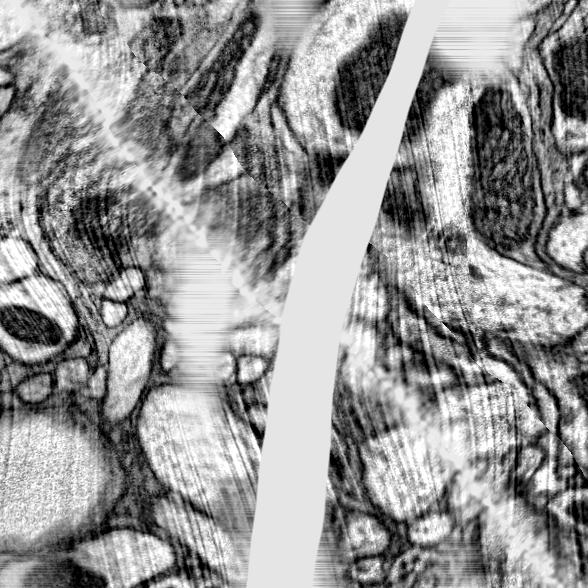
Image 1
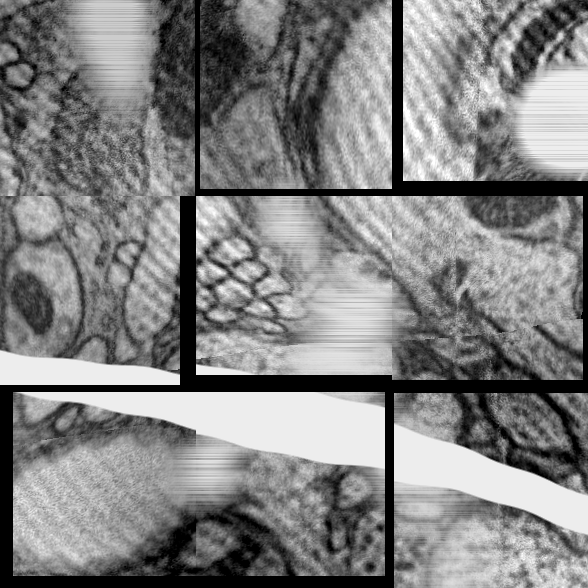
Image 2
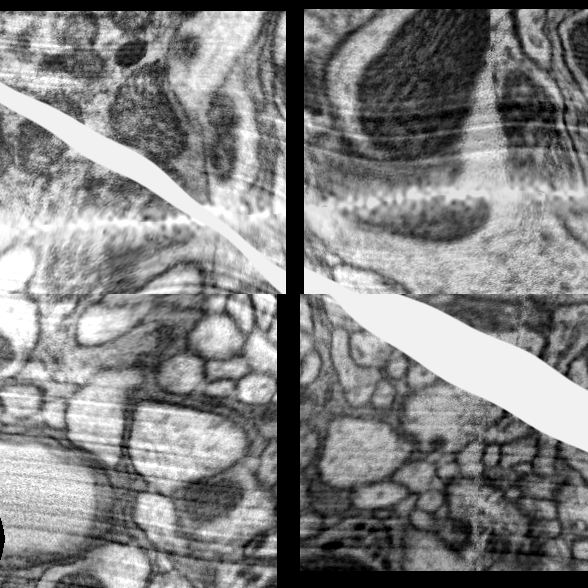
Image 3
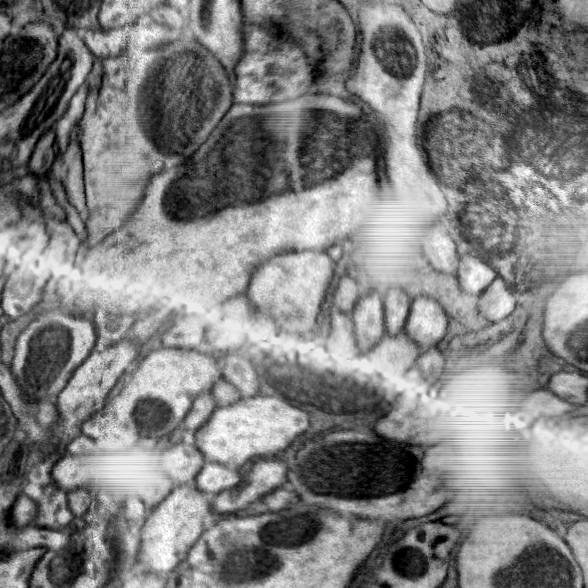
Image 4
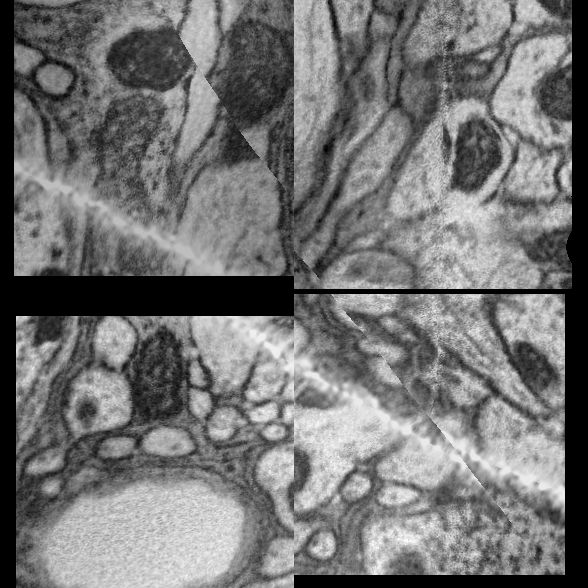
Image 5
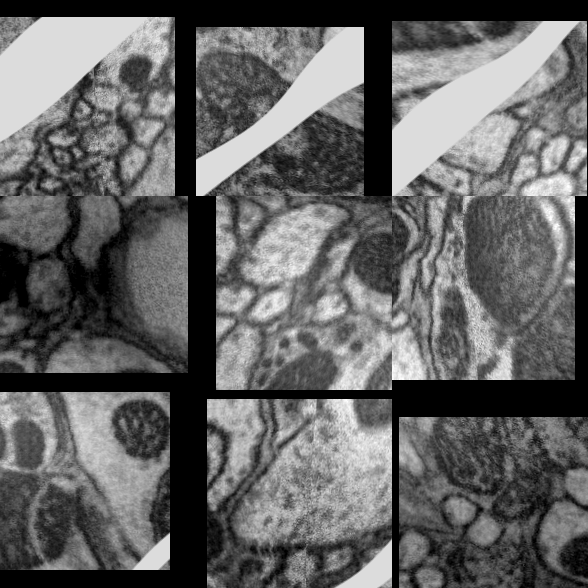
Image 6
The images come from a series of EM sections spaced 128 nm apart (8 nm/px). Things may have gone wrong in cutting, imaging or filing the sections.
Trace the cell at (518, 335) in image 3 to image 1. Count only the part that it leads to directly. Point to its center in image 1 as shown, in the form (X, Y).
(502, 415)

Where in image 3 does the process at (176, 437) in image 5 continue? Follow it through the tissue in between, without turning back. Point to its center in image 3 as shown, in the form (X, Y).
(16, 401)

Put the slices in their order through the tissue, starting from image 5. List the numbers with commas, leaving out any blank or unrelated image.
5, 2, 1, 3, 6, 4

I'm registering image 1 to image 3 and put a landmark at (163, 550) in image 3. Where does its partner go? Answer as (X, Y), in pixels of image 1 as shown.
(178, 541)

